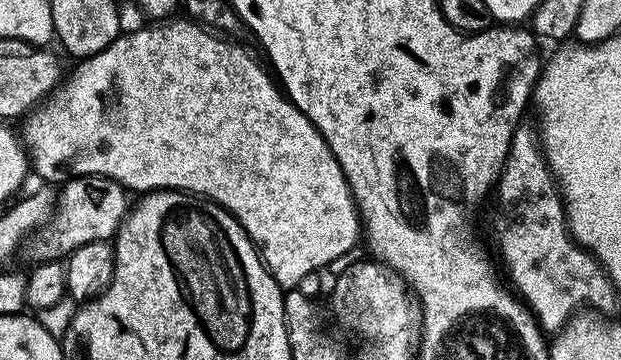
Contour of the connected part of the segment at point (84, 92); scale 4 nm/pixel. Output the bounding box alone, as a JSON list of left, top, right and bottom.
[19,17,363,289]

